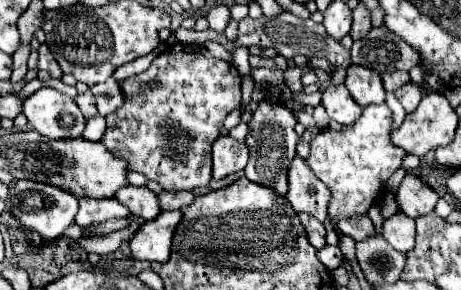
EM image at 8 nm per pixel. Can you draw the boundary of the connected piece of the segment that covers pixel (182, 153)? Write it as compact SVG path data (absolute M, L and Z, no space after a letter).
M174 44L158 54L150 68L142 74L120 82L124 102L118 110L106 116L108 130L100 140L108 152L128 162L130 170L158 182L168 192L194 190L208 186L212 180L212 142L220 136L224 118L240 106L242 76L234 64L214 58L202 44Z

